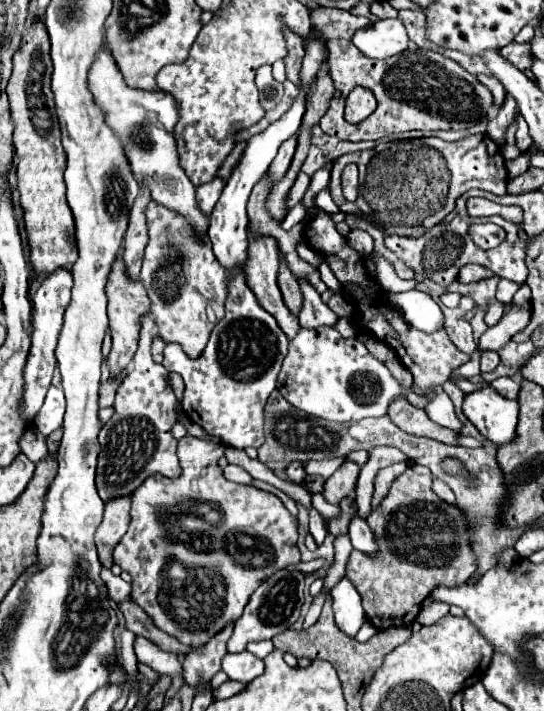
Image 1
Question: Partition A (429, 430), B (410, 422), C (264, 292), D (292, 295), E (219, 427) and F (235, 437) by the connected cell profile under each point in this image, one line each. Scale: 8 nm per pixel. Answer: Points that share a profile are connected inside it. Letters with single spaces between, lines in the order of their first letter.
A B
C
D
E F

